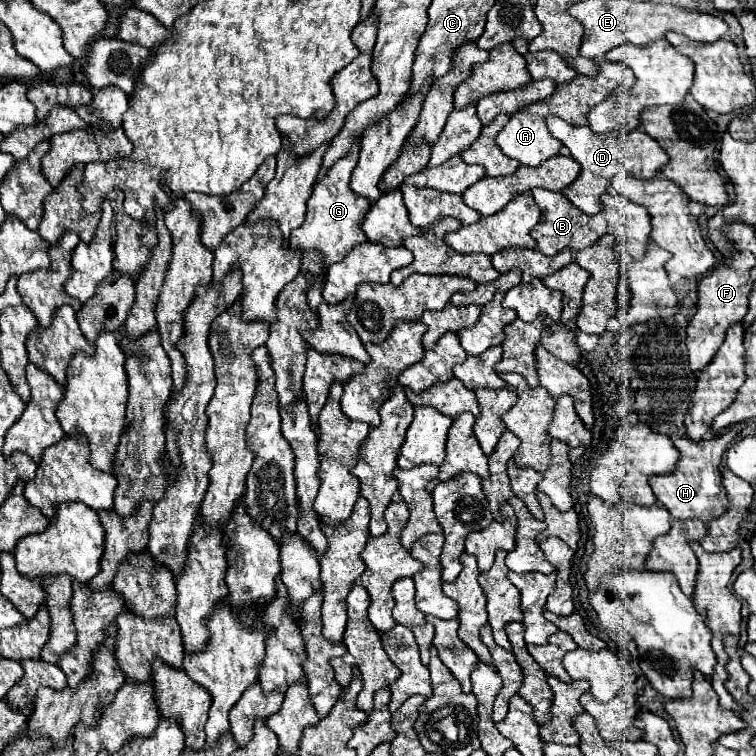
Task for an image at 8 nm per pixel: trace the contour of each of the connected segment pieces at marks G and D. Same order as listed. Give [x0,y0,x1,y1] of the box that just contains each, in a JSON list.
[[289,143,369,267],[547,117,669,215]]

